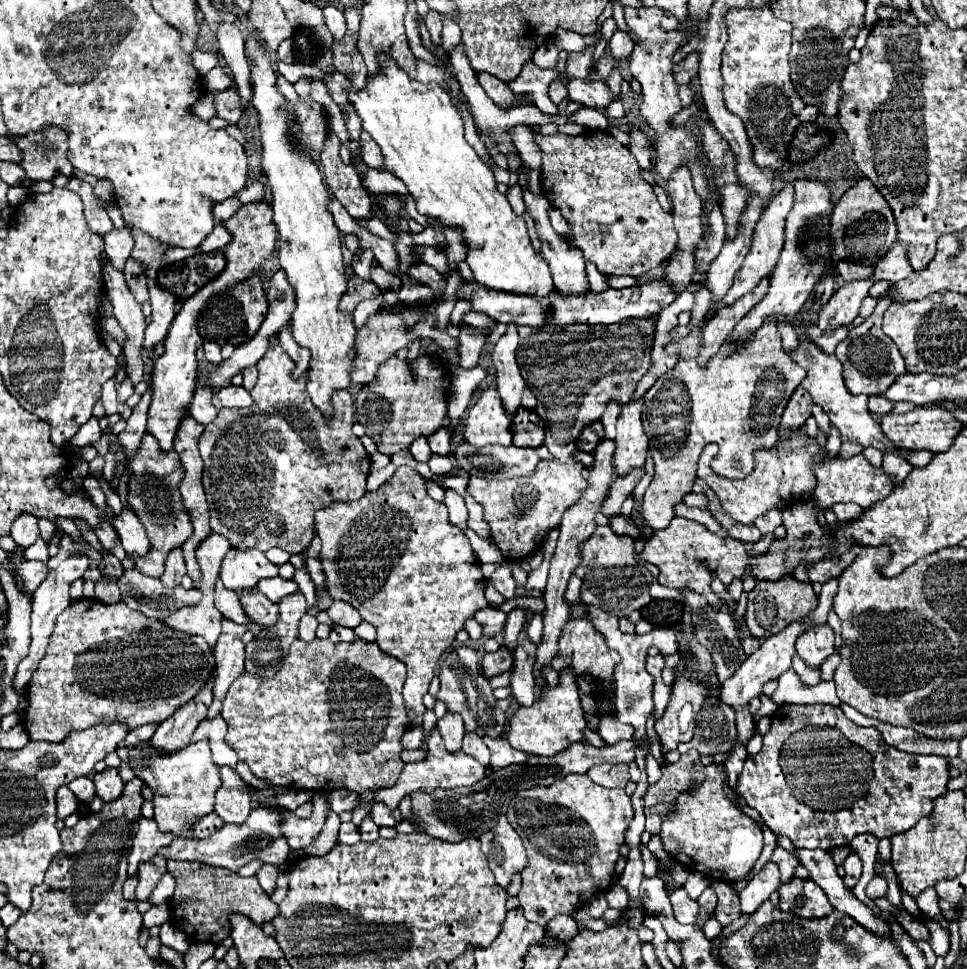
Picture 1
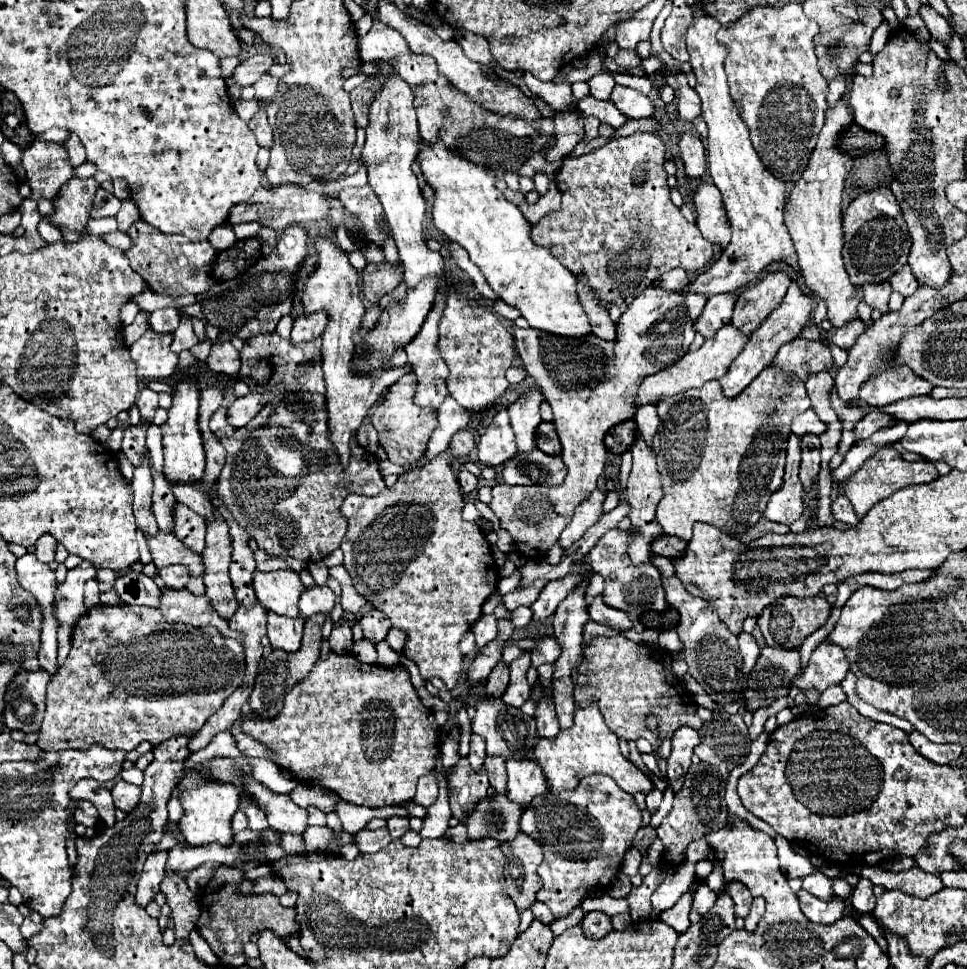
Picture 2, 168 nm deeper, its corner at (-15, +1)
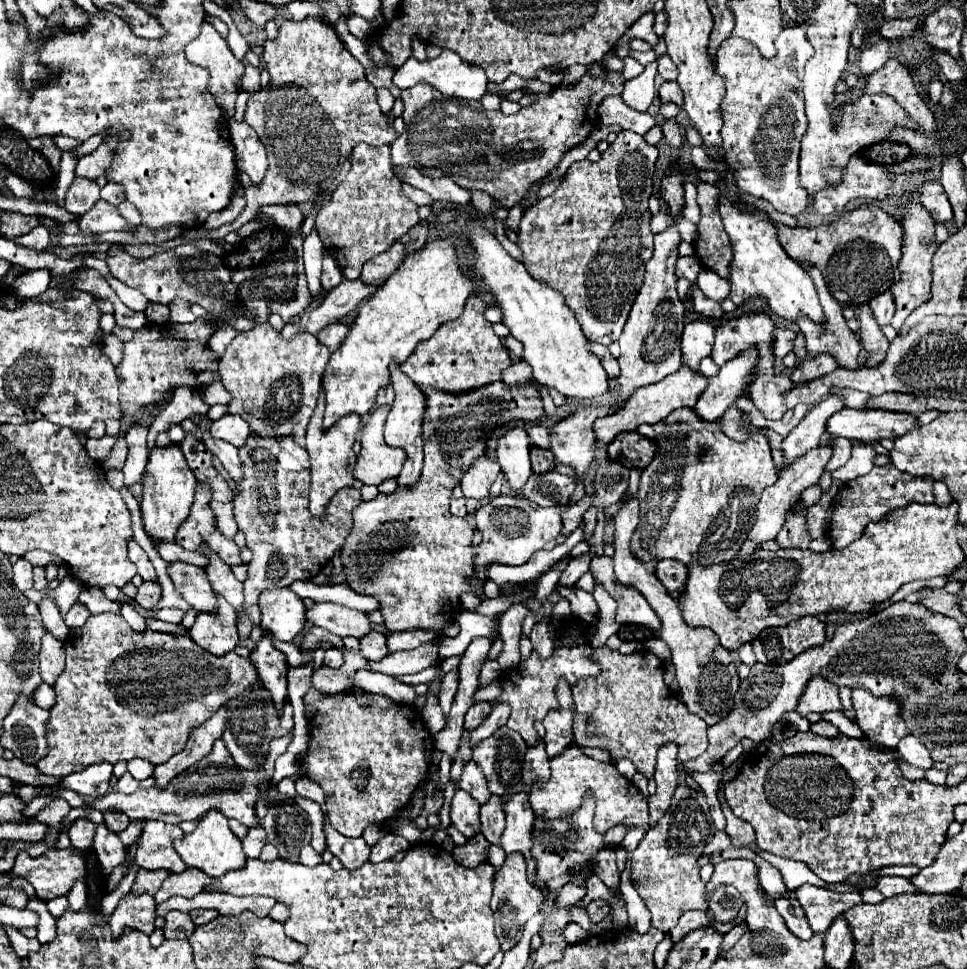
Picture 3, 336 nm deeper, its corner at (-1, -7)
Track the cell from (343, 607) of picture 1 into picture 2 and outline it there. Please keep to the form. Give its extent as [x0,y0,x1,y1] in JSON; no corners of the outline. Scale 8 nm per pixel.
[359,609,391,643]

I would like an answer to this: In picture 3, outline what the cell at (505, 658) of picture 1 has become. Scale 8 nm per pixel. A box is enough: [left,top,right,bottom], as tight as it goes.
[465,701,491,729]

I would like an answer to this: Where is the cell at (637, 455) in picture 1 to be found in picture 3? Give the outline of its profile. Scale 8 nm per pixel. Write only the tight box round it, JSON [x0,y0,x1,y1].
[613,497,739,725]

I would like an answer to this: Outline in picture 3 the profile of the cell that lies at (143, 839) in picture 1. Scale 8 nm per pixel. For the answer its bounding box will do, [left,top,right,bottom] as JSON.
[111,891,155,935]

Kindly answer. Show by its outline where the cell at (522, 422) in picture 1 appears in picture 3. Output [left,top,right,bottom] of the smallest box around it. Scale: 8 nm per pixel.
[531,447,555,473]

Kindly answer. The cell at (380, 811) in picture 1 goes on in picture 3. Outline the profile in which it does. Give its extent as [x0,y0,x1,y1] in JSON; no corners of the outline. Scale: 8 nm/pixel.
[371,833,411,863]

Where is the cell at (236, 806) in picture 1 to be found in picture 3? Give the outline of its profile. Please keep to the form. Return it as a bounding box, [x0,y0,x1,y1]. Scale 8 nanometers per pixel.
[241,827,265,857]

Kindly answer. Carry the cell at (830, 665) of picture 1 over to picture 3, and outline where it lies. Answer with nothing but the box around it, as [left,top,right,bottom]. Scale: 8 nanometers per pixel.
[821,711,861,737]

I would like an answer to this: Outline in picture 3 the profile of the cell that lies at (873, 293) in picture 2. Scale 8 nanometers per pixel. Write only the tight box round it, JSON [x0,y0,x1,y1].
[859,303,889,367]

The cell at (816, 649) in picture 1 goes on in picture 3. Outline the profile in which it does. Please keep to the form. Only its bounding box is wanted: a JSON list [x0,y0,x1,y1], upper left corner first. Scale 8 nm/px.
[797,675,841,717]

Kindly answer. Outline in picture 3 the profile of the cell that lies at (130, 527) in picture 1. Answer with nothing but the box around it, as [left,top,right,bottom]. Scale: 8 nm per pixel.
[167,563,213,611]

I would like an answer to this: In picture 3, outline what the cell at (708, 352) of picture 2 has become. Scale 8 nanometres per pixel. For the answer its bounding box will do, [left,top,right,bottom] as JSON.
[593,365,709,445]

